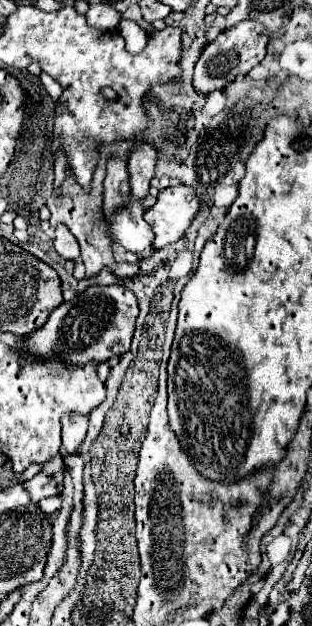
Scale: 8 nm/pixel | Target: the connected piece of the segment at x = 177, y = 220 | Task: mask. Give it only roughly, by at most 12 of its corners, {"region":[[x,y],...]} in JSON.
{"region":[[185,184],[159,192],[145,220],[153,248],[177,242],[201,198]]}

